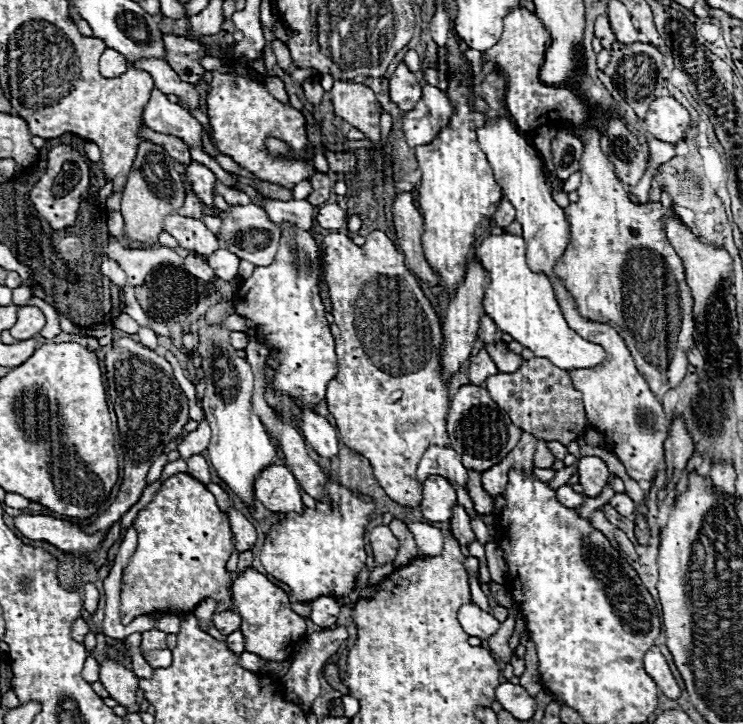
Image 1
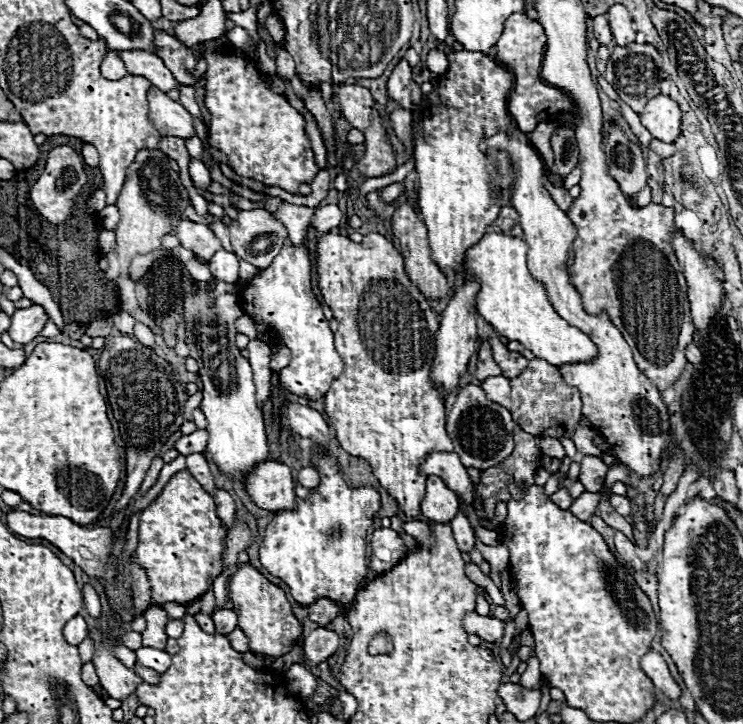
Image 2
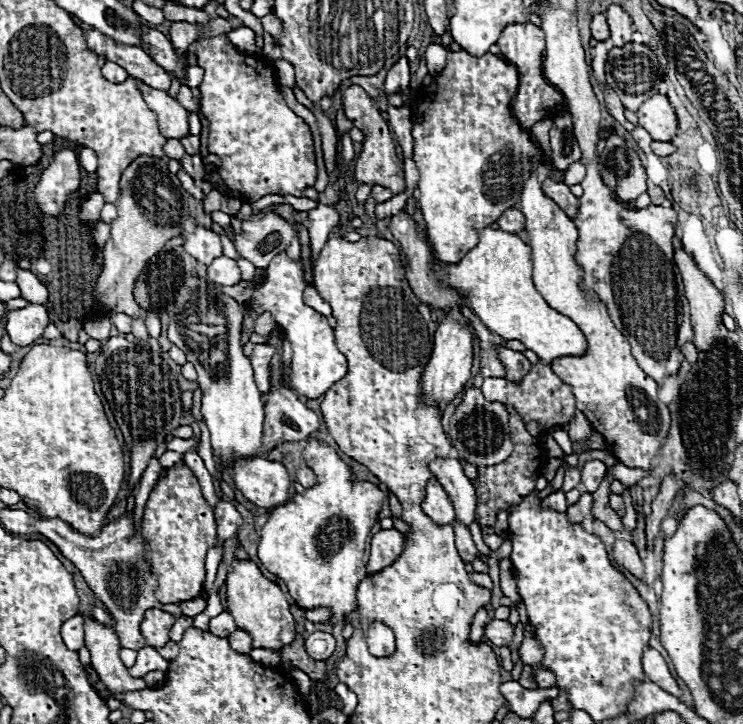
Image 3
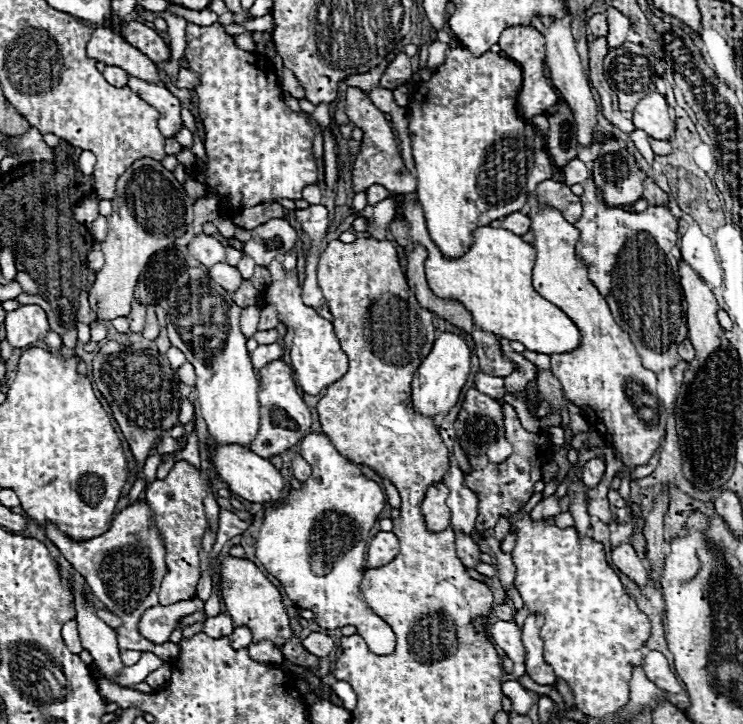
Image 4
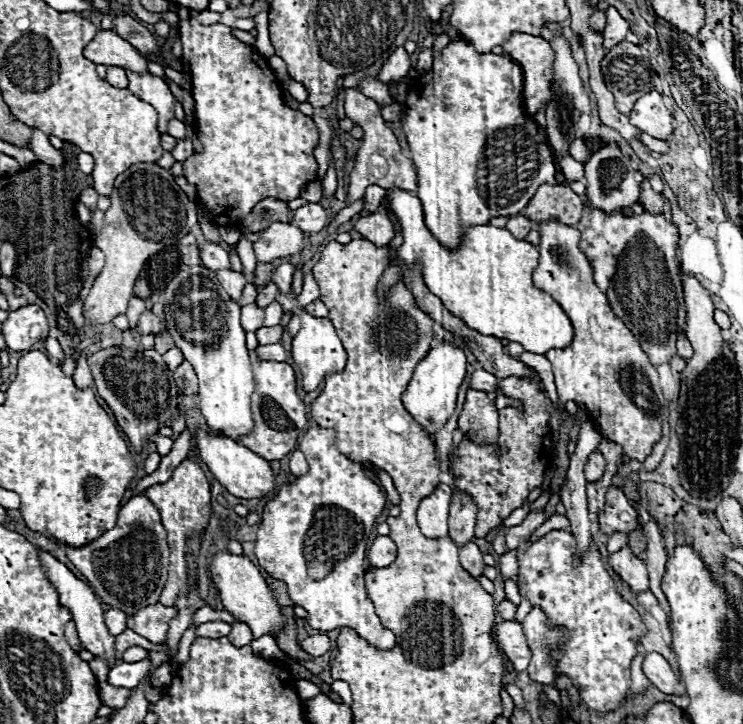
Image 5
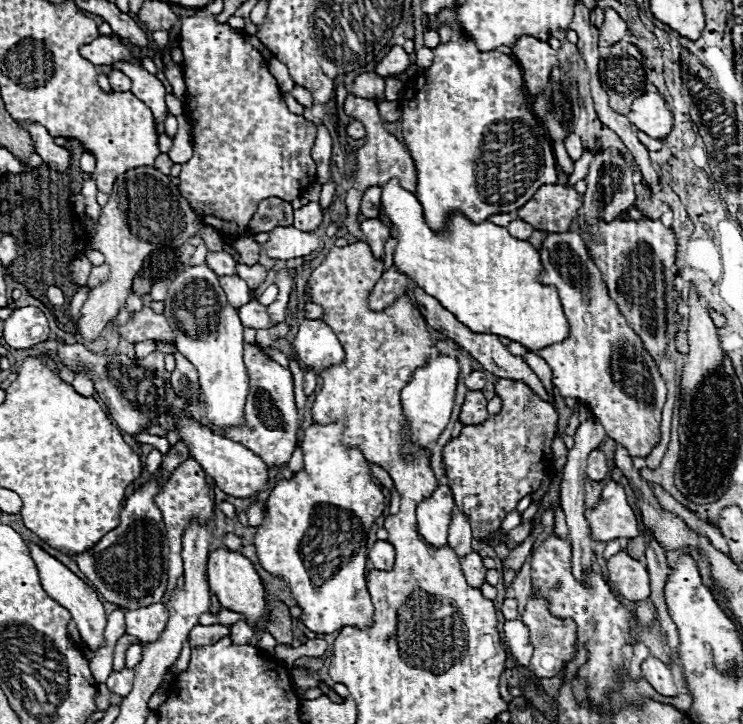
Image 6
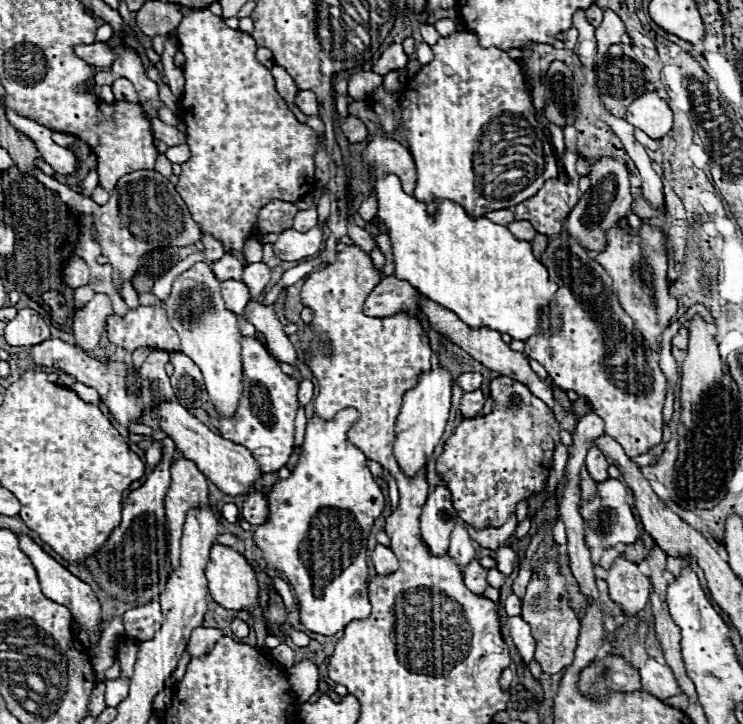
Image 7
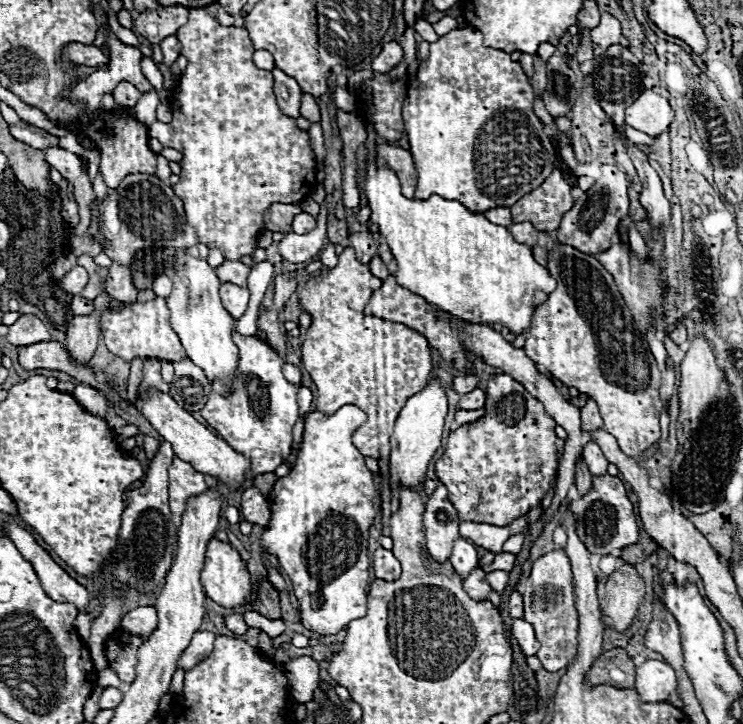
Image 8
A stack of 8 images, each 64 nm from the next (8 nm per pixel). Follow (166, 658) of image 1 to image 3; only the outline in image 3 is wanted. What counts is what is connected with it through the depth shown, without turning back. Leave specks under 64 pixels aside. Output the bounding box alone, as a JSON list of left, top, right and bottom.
[128,648,168,678]

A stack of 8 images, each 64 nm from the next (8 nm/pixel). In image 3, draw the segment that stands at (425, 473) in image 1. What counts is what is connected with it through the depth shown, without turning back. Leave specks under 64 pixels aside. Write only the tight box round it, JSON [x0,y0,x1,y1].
[430,458,476,526]

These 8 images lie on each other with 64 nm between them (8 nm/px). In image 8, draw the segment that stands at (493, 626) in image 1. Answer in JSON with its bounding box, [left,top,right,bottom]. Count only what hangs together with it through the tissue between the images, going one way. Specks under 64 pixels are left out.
[512,618,540,656]

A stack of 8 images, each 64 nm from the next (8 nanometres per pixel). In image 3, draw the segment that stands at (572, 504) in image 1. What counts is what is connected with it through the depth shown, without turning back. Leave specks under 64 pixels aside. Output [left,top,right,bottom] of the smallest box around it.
[540,492,566,512]

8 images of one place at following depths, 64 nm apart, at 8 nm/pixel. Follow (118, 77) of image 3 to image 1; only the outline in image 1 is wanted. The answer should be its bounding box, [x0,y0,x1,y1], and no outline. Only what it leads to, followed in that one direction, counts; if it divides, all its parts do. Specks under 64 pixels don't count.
[100,48,128,78]

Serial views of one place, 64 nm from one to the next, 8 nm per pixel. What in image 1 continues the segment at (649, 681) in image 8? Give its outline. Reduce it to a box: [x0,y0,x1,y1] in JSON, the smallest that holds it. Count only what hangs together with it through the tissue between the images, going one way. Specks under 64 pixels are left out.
[644,648,680,700]

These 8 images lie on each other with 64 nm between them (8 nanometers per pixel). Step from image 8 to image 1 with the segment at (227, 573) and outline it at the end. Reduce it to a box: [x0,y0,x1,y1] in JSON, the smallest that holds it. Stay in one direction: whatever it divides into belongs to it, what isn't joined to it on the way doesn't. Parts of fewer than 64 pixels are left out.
[232,568,306,662]

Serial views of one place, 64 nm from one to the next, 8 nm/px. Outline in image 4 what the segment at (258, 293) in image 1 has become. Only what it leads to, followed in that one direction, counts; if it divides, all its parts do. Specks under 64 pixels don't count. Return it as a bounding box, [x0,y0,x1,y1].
[264,260,348,394]

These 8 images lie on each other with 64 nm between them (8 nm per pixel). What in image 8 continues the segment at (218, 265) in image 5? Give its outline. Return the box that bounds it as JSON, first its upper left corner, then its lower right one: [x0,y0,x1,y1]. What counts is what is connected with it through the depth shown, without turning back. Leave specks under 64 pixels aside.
[216,260,250,286]

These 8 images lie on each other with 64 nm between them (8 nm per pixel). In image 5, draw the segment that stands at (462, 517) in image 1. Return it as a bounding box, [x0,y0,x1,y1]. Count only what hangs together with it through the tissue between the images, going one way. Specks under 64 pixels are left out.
[460,544,486,580]

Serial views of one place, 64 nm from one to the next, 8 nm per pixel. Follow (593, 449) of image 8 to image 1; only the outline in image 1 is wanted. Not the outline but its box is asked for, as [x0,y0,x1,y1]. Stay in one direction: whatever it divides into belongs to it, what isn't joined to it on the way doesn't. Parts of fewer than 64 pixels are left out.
[578,456,610,498]

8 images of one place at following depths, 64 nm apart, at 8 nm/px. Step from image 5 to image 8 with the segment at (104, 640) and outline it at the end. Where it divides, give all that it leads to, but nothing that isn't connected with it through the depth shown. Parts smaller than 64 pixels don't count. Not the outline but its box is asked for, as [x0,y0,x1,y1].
[4,520,90,612]

